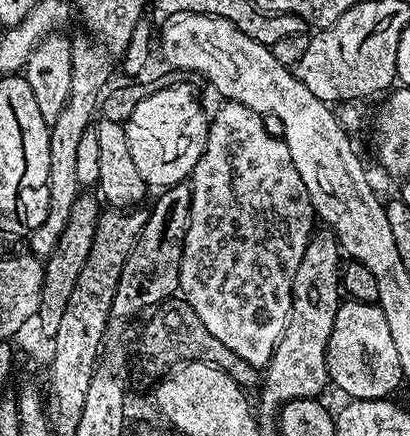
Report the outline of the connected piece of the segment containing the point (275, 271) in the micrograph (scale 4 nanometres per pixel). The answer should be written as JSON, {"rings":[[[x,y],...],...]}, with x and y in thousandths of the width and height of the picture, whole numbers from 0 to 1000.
{"rings":[[[544,232],[539,241],[541,245],[510,273],[512,300],[502,314],[498,349],[488,367],[478,367],[478,385],[459,411],[468,463],[459,523],[449,541],[434,651],[441,681],[454,681],[451,700],[473,711],[478,725],[488,725],[498,752],[507,752],[507,761],[517,761],[527,780],[537,780],[554,798],[566,798],[566,807],[576,807],[585,826],[605,826],[605,835],[644,844],[659,833],[659,819],[668,814],[673,789],[693,761],[700,734],[707,732],[712,651],[722,642],[722,615],[732,615],[732,596],[741,596],[741,569],[751,569],[759,544],[768,534],[771,493],[761,477],[761,459],[751,450],[751,431],[741,431],[741,413],[732,413],[732,394],[722,394],[722,376],[712,376],[712,349],[702,349],[698,323],[654,312],[654,300],[639,282],[639,264],[615,257],[615,248],[583,234]]]}

